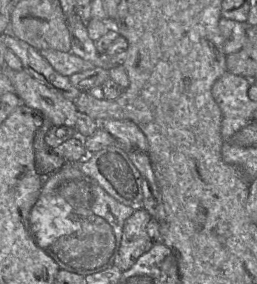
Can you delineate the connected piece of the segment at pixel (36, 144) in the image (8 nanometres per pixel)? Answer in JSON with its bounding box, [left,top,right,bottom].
[33,115,68,179]

